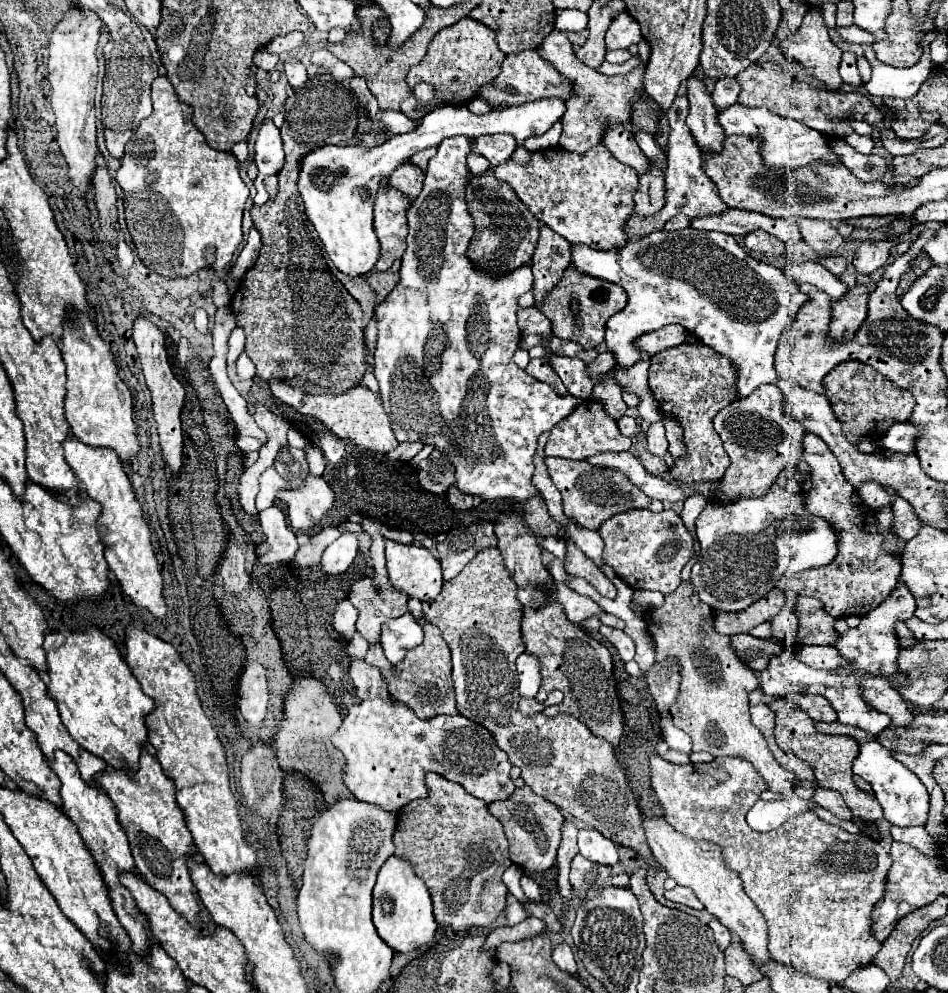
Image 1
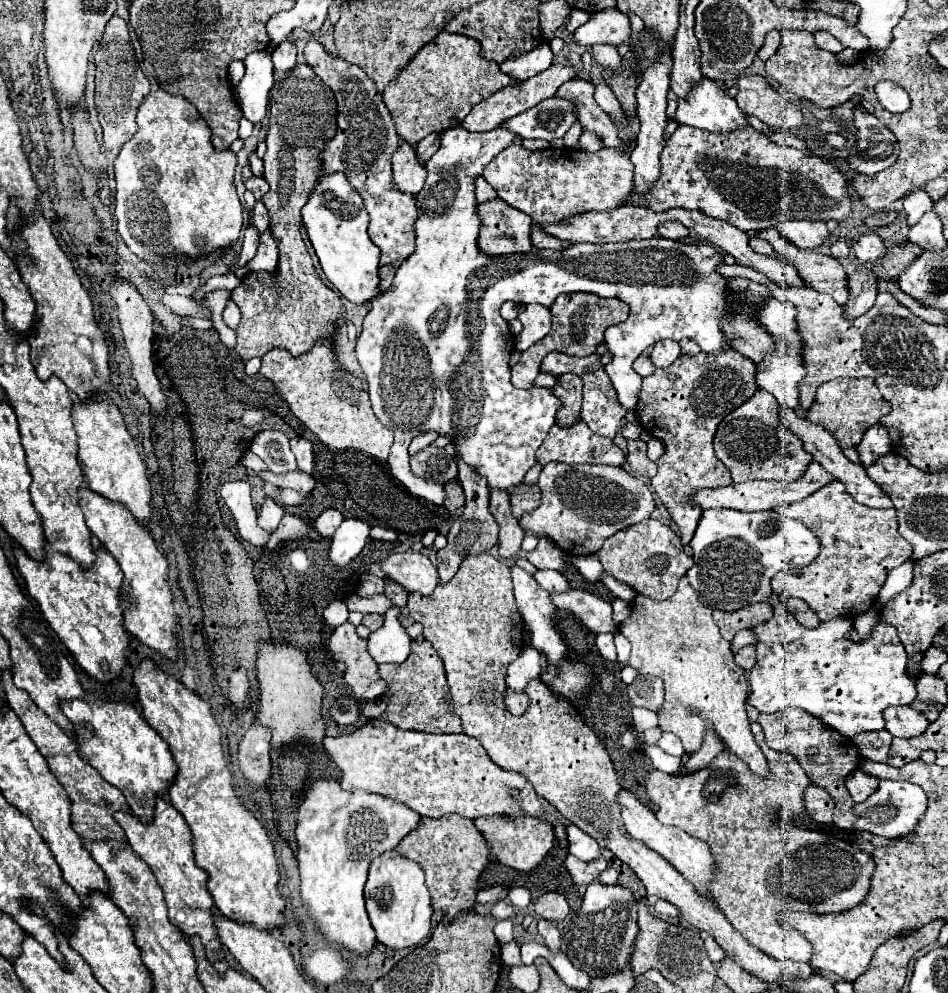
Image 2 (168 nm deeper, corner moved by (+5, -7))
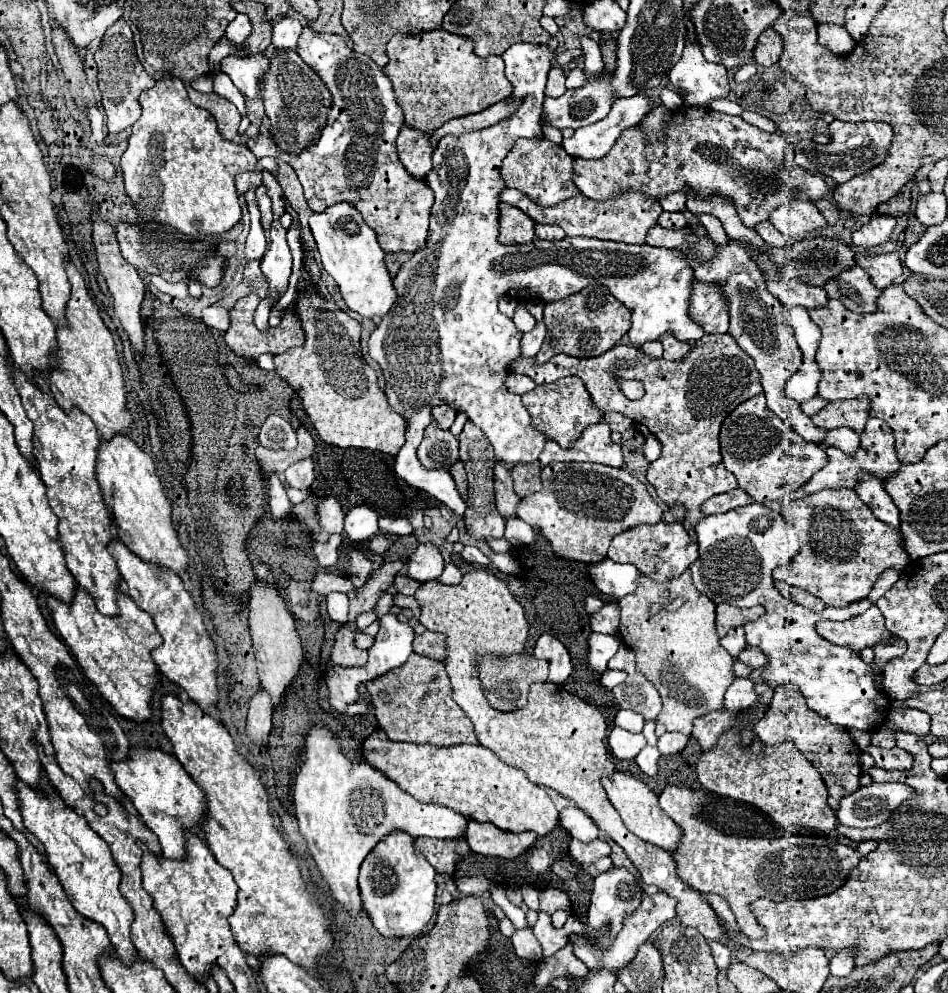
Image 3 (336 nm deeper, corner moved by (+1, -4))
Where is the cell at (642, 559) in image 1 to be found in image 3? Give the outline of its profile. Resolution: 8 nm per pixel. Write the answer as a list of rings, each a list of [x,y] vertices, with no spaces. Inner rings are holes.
[[[679,522],[639,524],[631,530],[617,534],[611,540],[607,556],[613,562],[629,562],[629,564],[637,566],[641,574],[649,576],[655,582],[669,582],[669,580],[681,576],[697,560],[697,544],[691,542],[689,534],[685,532],[685,528]]]

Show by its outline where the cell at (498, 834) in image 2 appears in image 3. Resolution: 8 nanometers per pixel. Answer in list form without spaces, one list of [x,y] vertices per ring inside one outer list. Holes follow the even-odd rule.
[[[469,820],[465,834],[473,852],[509,860],[519,858],[535,844],[535,840],[539,840],[539,834],[535,832],[513,834],[497,828],[491,822],[477,822],[477,820]]]

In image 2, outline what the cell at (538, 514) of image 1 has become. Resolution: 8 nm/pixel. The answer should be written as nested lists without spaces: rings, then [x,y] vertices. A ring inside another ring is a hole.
[[[525,481],[517,485],[517,489],[511,489],[511,513],[519,519],[523,513],[533,511],[541,501],[541,491],[537,485],[527,485]]]

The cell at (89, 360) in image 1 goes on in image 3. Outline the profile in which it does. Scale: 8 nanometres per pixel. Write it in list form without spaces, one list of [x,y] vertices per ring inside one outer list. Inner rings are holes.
[[[119,432],[113,438],[99,442],[97,482],[101,486],[115,532],[129,546],[129,550],[147,562],[173,568],[173,572],[179,572],[181,568],[187,570],[187,552],[173,530],[171,504],[155,474],[153,458],[145,454],[127,434]]]

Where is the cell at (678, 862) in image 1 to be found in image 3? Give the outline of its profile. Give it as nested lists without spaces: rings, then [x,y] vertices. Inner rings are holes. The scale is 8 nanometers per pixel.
[[[615,772],[609,778],[601,780],[607,796],[611,800],[611,804],[615,806],[615,810],[621,814],[621,820],[625,822],[625,826],[639,838],[643,838],[649,844],[655,844],[667,852],[677,852],[681,846],[681,838],[683,838],[683,830],[669,818],[665,816],[665,812],[659,808],[659,800],[657,796],[649,790],[649,786],[641,780],[637,780],[635,776],[627,774],[627,772]]]

